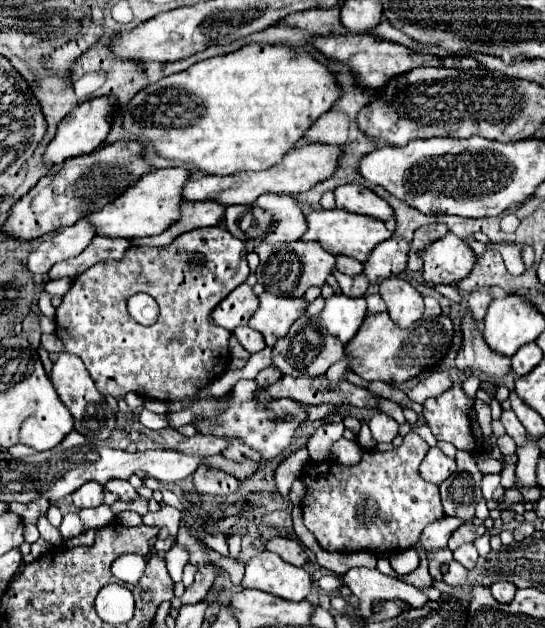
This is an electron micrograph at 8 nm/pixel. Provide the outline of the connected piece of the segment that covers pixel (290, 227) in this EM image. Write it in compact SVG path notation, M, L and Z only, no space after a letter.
M262 194L252 206L258 206L272 214L272 228L266 236L256 238L254 246L260 242L288 242L298 240L306 232L306 220L292 196L278 196L278 194Z

